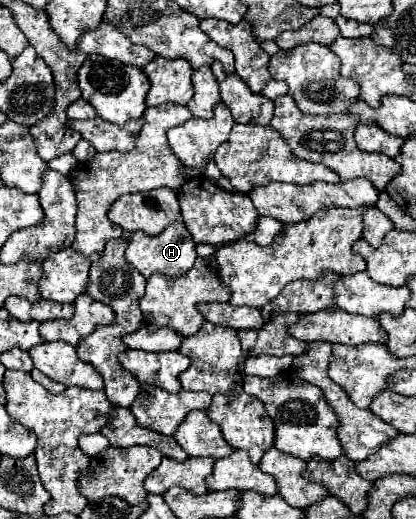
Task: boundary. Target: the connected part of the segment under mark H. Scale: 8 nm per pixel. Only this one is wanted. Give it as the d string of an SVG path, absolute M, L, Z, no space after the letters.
M174 222L172 226L168 226L158 236L148 236L144 232L134 232L134 236L130 238L128 248L126 248L126 260L132 266L136 266L136 270L144 278L148 278L152 274L164 274L164 276L178 278L194 266L194 262L196 262L196 244L192 242L188 230L184 228L184 222Z

